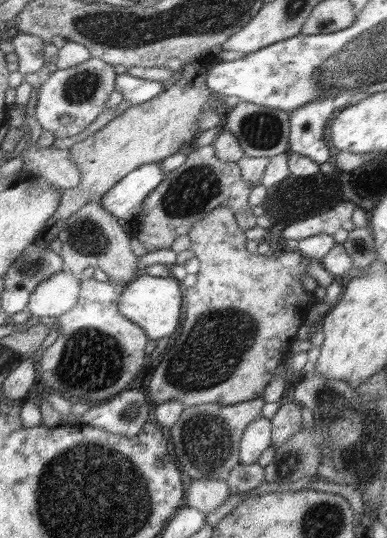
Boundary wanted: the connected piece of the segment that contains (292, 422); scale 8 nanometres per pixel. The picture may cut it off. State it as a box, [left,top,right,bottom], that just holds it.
[270,401,301,448]

